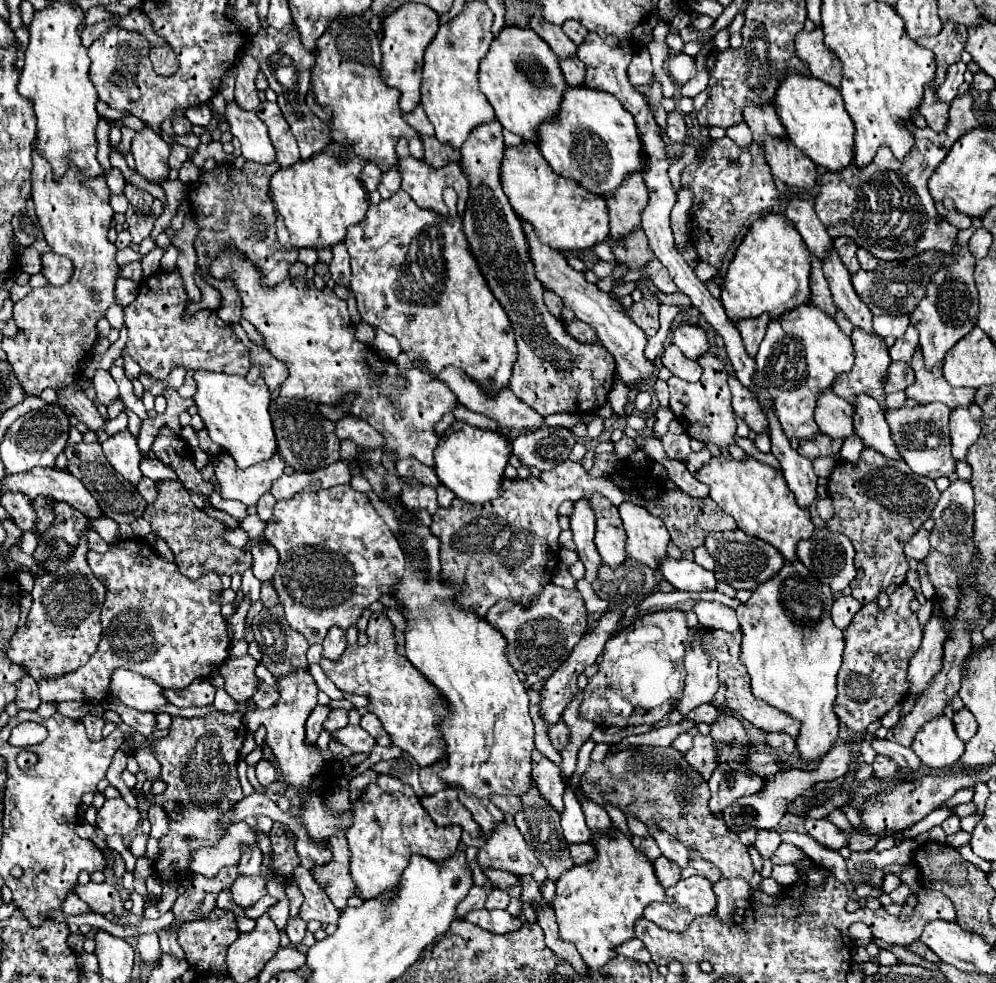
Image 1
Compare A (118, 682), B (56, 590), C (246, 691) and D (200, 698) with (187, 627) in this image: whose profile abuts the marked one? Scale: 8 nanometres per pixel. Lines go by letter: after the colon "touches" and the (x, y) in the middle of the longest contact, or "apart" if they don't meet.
A: touches (134, 672)
B: touches (99, 619)
C: touches (222, 662)
D: touches (188, 685)

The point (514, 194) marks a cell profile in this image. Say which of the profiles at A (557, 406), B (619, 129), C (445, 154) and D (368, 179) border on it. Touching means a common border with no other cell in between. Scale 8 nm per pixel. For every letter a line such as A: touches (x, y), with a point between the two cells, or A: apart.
A: touches (504, 191)
B: touches (564, 176)
C: apart
D: apart

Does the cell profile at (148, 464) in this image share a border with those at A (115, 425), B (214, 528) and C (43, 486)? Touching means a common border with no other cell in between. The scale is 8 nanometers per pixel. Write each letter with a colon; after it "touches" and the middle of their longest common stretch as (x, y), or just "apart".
A: apart
B: touches (166, 479)
C: apart

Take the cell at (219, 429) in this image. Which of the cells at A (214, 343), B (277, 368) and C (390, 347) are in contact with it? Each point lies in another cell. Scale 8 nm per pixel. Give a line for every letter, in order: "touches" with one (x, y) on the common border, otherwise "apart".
A: touches (221, 373)
B: touches (261, 381)
C: apart

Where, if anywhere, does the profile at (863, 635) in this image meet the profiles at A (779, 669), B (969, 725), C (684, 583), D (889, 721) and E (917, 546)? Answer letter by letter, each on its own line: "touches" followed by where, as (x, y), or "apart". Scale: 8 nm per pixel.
A: touches (836, 677)
B: apart
C: apart
D: touches (891, 707)
E: apart

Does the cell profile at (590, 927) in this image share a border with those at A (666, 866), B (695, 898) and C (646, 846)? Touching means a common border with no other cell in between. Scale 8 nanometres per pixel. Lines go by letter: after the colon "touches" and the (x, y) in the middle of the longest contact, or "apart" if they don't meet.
A: touches (656, 877)
B: touches (655, 902)
C: touches (639, 852)

